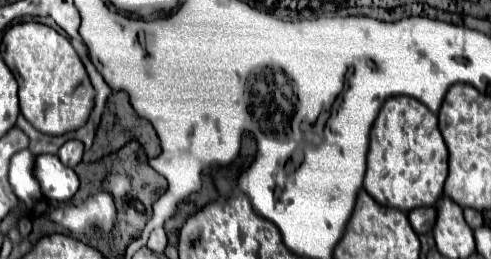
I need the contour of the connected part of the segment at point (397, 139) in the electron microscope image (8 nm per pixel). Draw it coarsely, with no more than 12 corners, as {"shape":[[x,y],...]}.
{"shape":[[384,102],[364,190],[382,206],[434,206],[448,176],[438,118]]}

